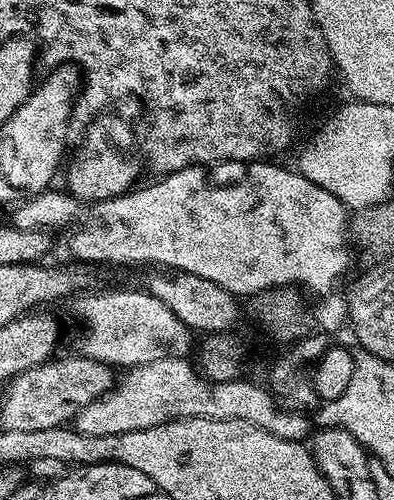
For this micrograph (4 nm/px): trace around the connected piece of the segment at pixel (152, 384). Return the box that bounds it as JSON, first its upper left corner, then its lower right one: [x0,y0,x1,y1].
[73,357,277,436]

